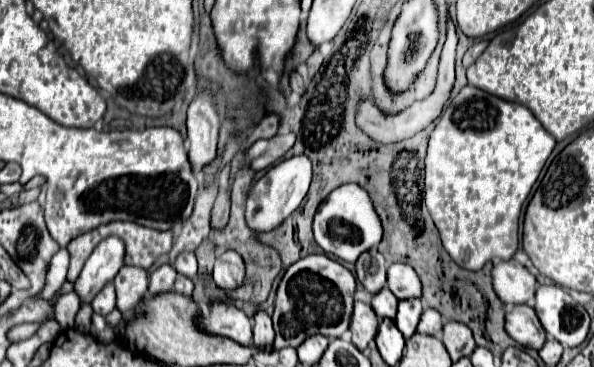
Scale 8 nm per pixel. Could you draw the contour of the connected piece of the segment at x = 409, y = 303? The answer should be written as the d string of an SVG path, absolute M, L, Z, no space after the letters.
M408 298L408 300L398 300L398 314L394 318L398 330L404 334L404 338L410 338L416 332L416 326L420 322L424 306L420 298Z

